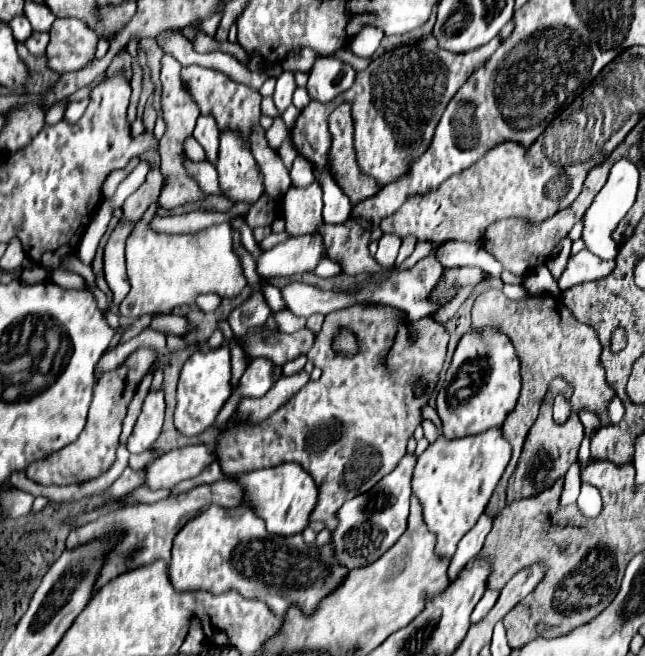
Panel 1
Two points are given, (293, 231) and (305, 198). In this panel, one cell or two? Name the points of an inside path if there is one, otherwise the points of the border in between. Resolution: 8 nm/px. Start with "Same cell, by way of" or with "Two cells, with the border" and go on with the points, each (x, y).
Same cell, by way of (300, 215)

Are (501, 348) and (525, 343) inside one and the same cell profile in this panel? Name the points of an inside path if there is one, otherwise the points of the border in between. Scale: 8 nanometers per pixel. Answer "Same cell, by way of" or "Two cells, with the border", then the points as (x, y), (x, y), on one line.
Two cells, with the border (472, 328), (481, 330), (481, 328), (487, 326), (495, 327), (499, 332), (510, 338), (520, 358), (521, 393), (514, 410), (506, 417), (501, 428)

